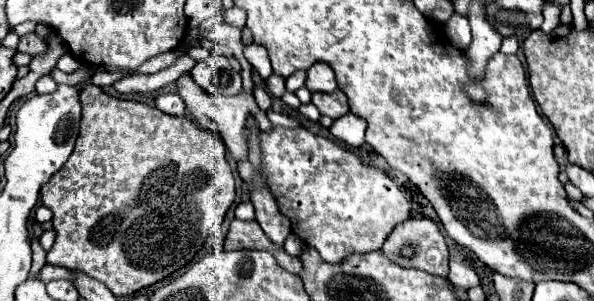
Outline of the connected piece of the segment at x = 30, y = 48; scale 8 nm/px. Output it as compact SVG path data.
M31 32L31 34L27 34L27 36L21 36L17 50L19 50L19 52L27 52L27 54L31 54L31 56L37 56L37 54L45 52L45 42L39 38L37 32Z

